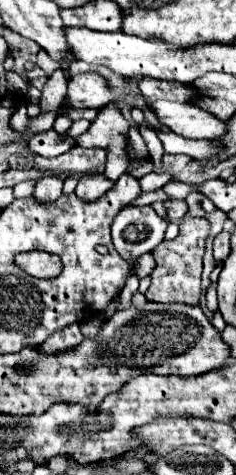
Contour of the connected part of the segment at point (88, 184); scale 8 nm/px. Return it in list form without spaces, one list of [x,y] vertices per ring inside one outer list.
[[[102,172],[84,174],[76,186],[76,196],[84,202],[94,202],[100,196],[104,196],[114,186],[112,180],[108,180]]]

